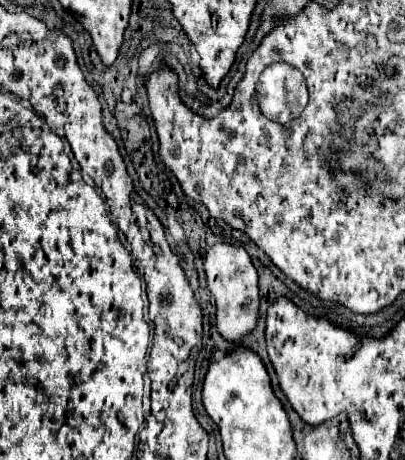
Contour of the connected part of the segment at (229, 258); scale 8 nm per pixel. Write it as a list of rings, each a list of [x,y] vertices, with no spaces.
[[[217,243],[209,247],[205,253],[205,277],[207,287],[215,297],[217,307],[217,331],[229,341],[239,343],[257,323],[259,317],[259,287],[257,287],[257,271],[251,263],[249,253],[245,247],[229,245],[229,243]]]

